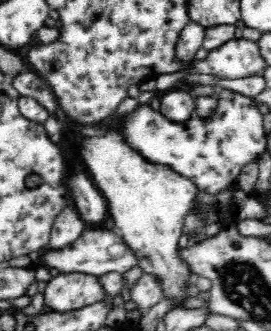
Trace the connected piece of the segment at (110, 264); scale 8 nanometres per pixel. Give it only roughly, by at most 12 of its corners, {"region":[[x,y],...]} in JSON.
{"region":[[89,227],[40,258],[60,273],[125,273],[136,258],[116,230]]}

